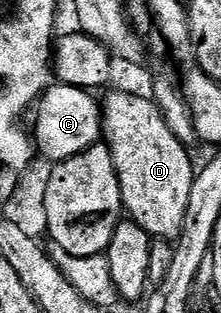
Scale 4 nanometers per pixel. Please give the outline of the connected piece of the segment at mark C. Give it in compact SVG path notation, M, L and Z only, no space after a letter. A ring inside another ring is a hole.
M54 84L36 103L37 138L35 134L35 146L38 151L43 150L51 162L73 158L84 150L92 149L102 139L102 107L92 96L94 95L84 88Z

